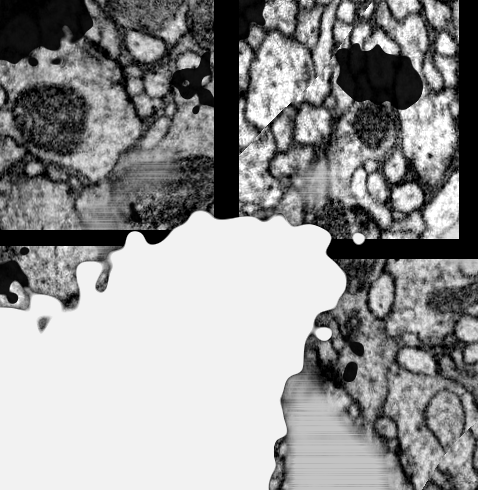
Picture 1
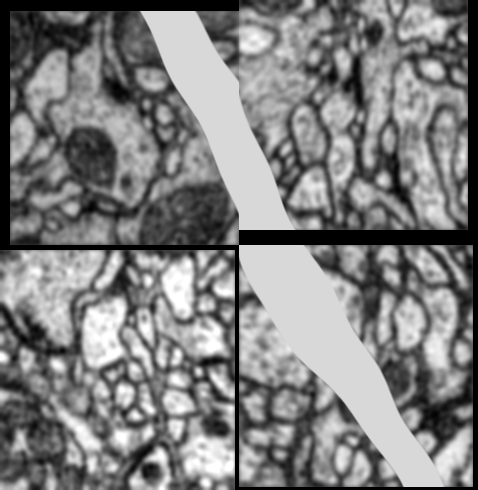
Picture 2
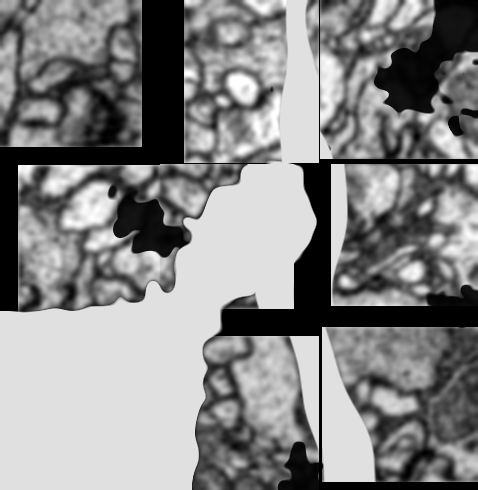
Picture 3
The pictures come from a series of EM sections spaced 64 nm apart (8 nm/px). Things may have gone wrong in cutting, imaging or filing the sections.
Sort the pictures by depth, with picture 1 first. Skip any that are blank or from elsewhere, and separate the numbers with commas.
1, 2, 3

